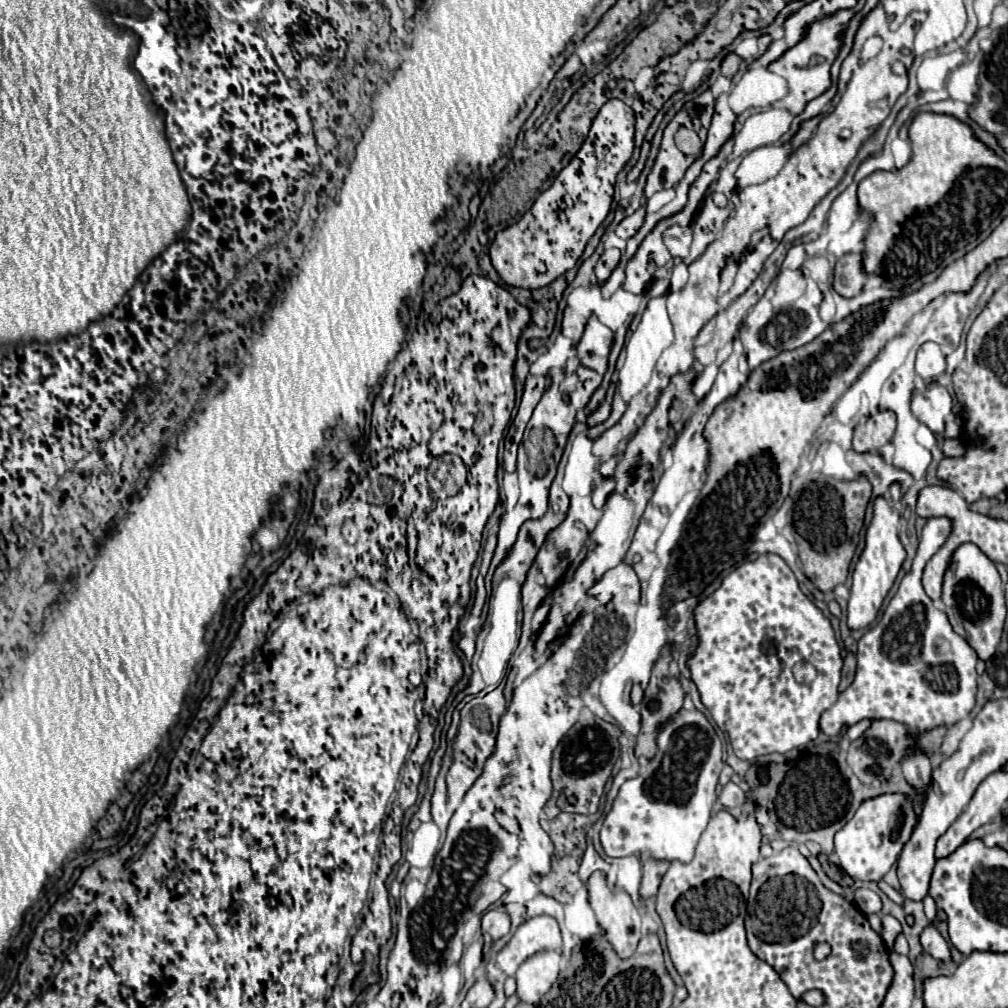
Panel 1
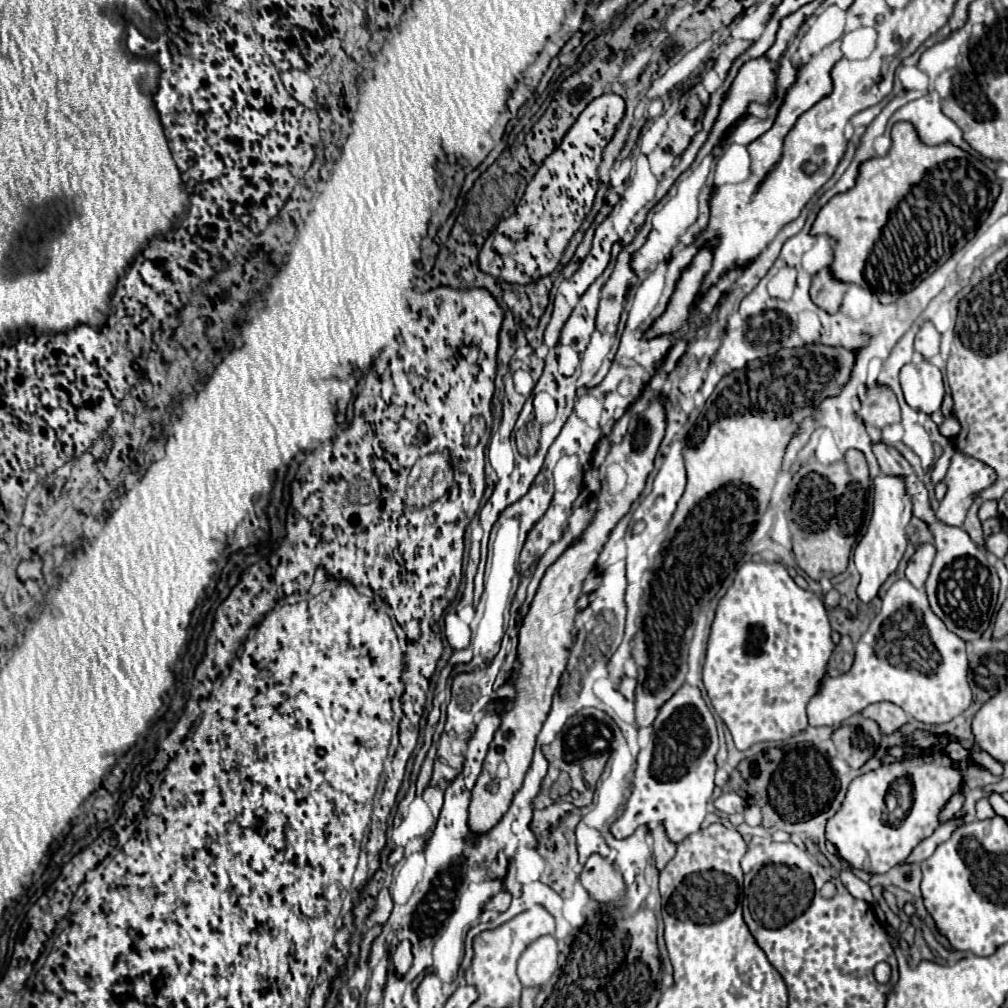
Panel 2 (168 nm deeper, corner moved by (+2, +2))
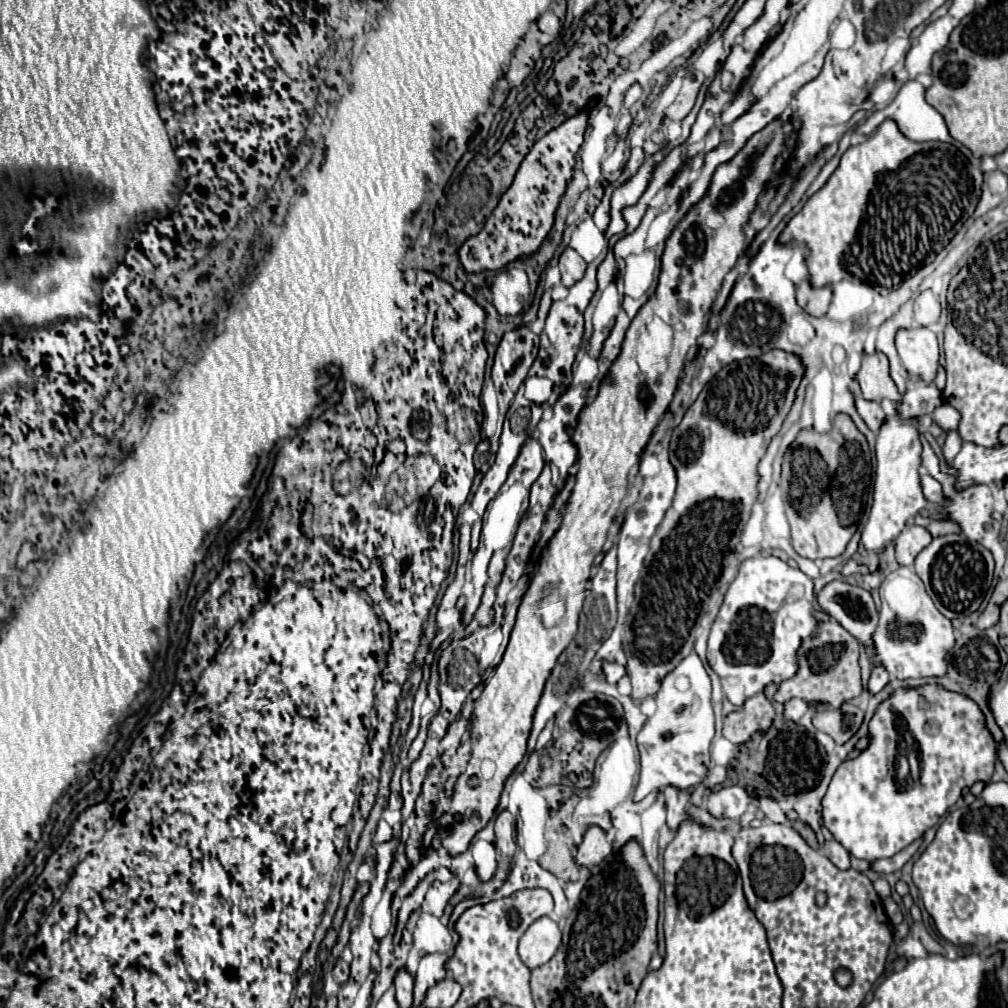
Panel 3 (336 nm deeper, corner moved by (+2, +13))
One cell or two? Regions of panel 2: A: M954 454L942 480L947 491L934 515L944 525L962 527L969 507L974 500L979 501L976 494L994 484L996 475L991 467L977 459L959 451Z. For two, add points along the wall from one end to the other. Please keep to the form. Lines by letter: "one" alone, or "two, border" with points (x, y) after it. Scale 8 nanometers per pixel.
A: one

